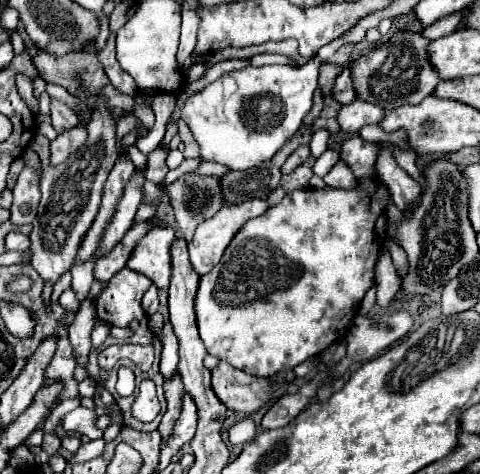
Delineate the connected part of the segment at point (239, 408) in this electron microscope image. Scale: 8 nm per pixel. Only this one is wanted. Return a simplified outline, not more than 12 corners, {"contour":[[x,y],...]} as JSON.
{"contour":[[227,362],[211,374],[217,398],[253,414],[271,398],[265,378]]}

